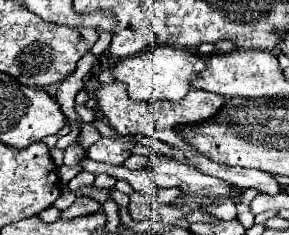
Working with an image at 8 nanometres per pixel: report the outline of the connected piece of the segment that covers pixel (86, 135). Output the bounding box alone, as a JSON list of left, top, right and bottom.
[77,123,101,149]

